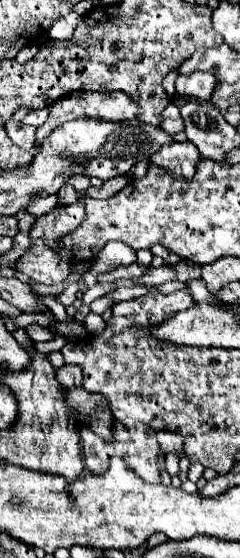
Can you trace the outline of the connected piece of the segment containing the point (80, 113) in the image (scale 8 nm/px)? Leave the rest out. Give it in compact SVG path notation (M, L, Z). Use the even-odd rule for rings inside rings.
M77 91L73 95L67 95L63 99L59 99L59 103L49 107L49 119L45 121L43 127L37 129L37 143L35 147L39 147L39 143L59 125L71 121L71 119L79 119L79 117L99 117L99 119L107 119L107 121L127 121L137 117L139 111L139 103L137 99L133 99L131 95L123 93L123 91Z

